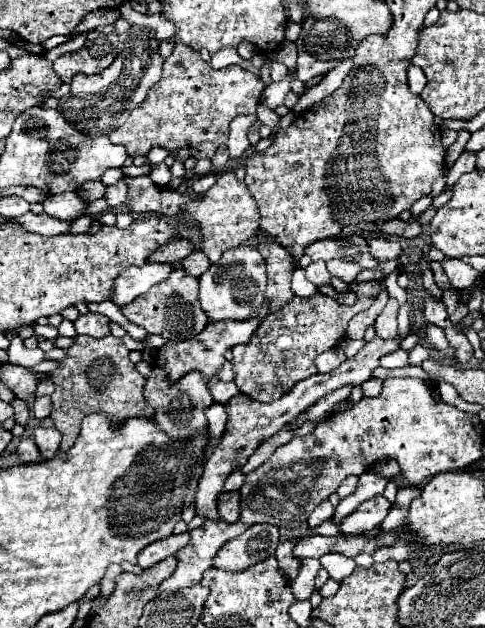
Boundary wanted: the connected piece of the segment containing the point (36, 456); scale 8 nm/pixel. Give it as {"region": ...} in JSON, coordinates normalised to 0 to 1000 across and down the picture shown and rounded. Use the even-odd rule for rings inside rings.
{"region":[[[66,699],[41,702],[33,718],[37,718],[45,737],[74,737],[74,734],[82,734],[82,718],[78,718],[78,712],[74,712],[74,705]]]}

